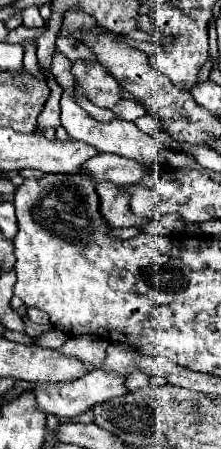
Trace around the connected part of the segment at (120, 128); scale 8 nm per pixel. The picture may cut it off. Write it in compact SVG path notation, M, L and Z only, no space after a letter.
M54 53L52 55L52 75L56 77L56 81L58 83L62 83L62 87L64 87L64 93L62 93L62 99L60 99L60 107L62 107L62 127L68 131L68 135L70 137L74 137L74 139L78 139L78 141L84 141L84 143L90 143L92 147L96 147L98 151L102 151L102 153L118 153L118 155L122 155L122 157L128 157L128 159L134 159L134 161L138 161L138 163L150 163L150 159L154 157L156 161L158 161L158 157L162 159L162 161L166 161L168 165L172 165L172 167L184 167L184 165L190 165L190 167L198 167L198 165L194 165L192 163L192 157L188 157L188 155L180 155L180 153L176 153L176 155L172 155L172 153L168 153L164 147L160 147L160 149L156 149L154 145L154 141L152 141L152 137L148 137L148 135L144 135L134 123L130 123L130 121L120 121L120 119L116 119L116 121L108 121L108 123L104 123L104 121L96 121L96 119L92 119L82 107L78 107L76 103L74 103L74 99L72 99L72 73L70 73L70 61L62 55L62 53Z

